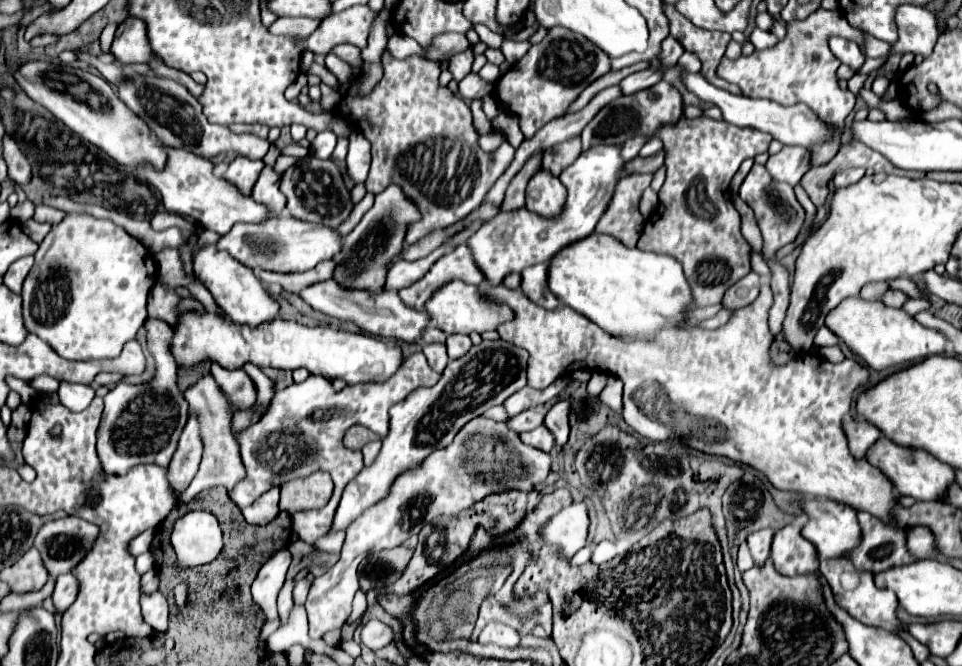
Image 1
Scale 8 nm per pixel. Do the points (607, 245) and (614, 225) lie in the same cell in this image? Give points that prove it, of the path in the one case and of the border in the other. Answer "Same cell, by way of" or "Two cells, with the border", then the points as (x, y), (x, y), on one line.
Two cells, with the border (595, 231), (614, 236), (614, 238), (617, 238), (628, 248), (636, 247)

